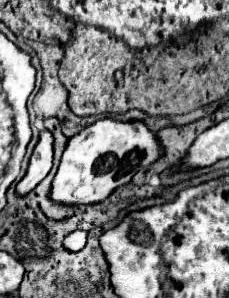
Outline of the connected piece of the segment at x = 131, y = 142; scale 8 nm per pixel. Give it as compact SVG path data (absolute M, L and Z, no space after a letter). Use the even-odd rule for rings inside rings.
M114 118L96 120L68 140L58 174L52 182L50 198L68 206L102 202L112 194L114 188L128 184L138 170L146 170L162 156L164 146L144 122L122 122Z

